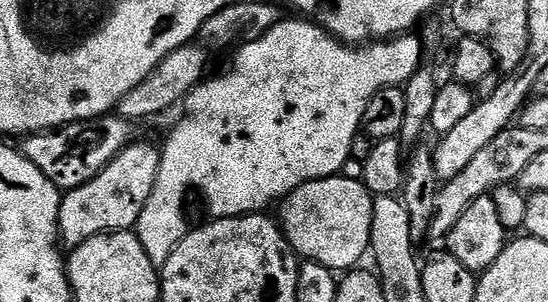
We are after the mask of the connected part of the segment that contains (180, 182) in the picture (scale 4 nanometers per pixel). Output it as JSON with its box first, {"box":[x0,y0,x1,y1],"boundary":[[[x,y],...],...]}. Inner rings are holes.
{"box":[135,17,423,269],"boundary":[[[301,17],[293,18],[297,19],[282,18],[281,22],[273,26],[270,31],[263,33],[263,37],[236,48],[235,54],[232,56],[232,58],[234,57],[233,64],[222,75],[217,75],[214,79],[209,77],[198,83],[197,88],[183,100],[185,112],[182,113],[177,128],[170,133],[169,140],[161,147],[161,160],[159,161],[159,174],[155,177],[155,189],[151,189],[151,197],[147,201],[147,205],[143,207],[143,213],[139,213],[139,221],[135,228],[138,241],[141,242],[147,257],[151,257],[151,261],[157,268],[160,269],[163,265],[167,265],[167,257],[171,257],[171,253],[175,253],[179,241],[183,241],[183,237],[188,235],[191,230],[191,222],[189,223],[188,217],[185,216],[185,202],[188,201],[192,191],[198,191],[201,194],[201,199],[205,202],[205,207],[210,211],[210,216],[213,219],[237,219],[241,215],[268,212],[270,210],[268,207],[272,203],[273,206],[280,204],[285,196],[290,195],[295,189],[299,189],[299,185],[344,172],[347,162],[354,154],[352,153],[353,142],[359,139],[363,113],[367,113],[367,101],[371,101],[371,97],[375,97],[375,93],[379,93],[383,89],[401,87],[408,83],[409,78],[423,66],[423,59],[421,59],[423,39],[420,34],[406,33],[384,41],[350,45],[339,39],[334,39],[328,31],[323,30],[312,21],[306,21]]]}

